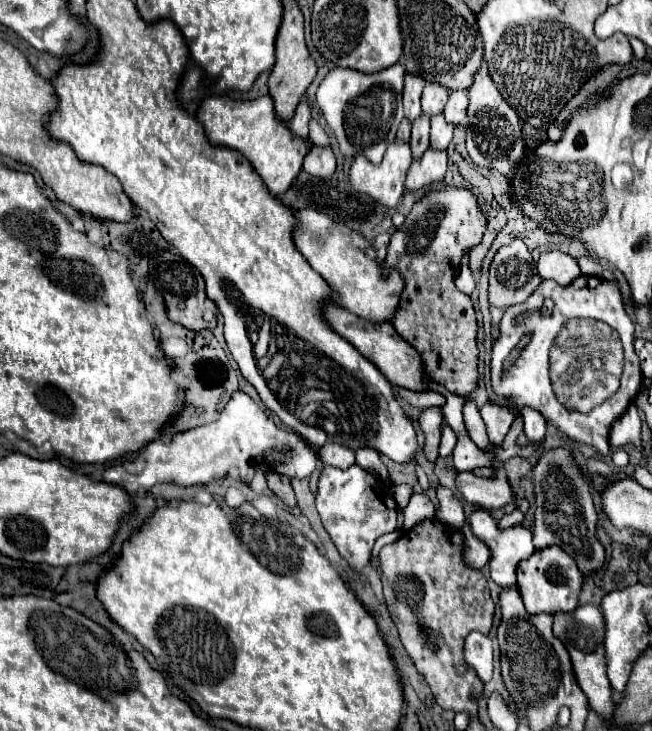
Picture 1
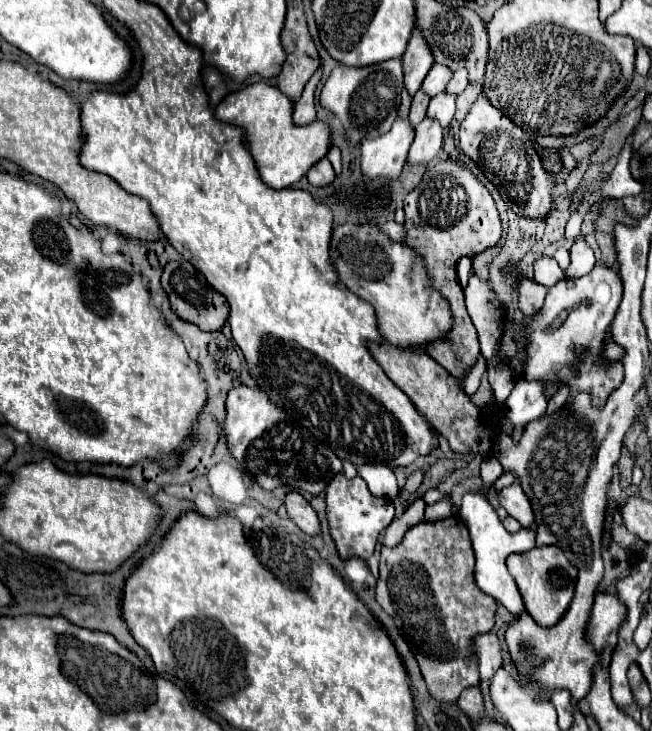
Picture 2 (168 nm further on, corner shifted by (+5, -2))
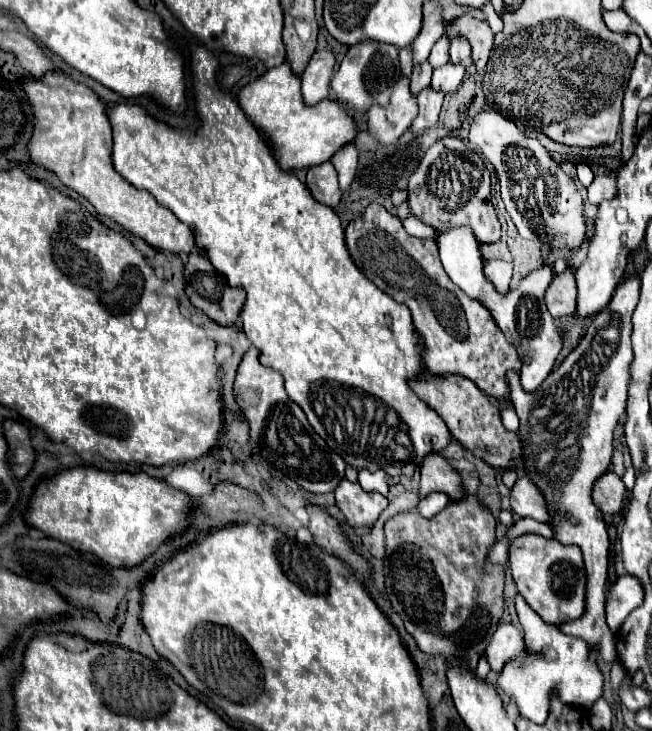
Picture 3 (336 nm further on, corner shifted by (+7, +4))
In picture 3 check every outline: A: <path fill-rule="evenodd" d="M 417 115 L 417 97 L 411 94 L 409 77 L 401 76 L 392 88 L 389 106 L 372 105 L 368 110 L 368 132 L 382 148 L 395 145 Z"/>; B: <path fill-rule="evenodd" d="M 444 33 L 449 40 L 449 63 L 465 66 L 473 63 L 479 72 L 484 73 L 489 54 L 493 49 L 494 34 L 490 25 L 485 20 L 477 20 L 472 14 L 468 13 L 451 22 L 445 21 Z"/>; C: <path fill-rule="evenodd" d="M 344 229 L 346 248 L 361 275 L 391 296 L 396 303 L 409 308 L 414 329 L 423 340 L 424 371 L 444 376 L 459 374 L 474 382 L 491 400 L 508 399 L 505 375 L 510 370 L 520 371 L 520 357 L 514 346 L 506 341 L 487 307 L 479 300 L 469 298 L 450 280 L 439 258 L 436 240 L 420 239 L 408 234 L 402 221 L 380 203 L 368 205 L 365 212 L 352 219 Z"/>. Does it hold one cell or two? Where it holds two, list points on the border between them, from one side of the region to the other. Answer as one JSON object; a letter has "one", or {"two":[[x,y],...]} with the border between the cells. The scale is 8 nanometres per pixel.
{"A":"one","B":{"two":[[449,41],[453,37],[462,36],[470,46],[470,60],[472,62]]},"C":"one"}

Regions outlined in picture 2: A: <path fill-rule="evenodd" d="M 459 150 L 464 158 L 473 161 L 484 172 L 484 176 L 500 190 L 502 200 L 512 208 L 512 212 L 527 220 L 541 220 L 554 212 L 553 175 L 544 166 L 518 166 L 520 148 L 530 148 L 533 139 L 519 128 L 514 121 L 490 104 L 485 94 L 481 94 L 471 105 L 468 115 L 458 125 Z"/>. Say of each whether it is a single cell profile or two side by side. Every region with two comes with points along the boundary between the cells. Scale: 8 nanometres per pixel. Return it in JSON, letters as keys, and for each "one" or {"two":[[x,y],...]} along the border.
{"A":"one"}

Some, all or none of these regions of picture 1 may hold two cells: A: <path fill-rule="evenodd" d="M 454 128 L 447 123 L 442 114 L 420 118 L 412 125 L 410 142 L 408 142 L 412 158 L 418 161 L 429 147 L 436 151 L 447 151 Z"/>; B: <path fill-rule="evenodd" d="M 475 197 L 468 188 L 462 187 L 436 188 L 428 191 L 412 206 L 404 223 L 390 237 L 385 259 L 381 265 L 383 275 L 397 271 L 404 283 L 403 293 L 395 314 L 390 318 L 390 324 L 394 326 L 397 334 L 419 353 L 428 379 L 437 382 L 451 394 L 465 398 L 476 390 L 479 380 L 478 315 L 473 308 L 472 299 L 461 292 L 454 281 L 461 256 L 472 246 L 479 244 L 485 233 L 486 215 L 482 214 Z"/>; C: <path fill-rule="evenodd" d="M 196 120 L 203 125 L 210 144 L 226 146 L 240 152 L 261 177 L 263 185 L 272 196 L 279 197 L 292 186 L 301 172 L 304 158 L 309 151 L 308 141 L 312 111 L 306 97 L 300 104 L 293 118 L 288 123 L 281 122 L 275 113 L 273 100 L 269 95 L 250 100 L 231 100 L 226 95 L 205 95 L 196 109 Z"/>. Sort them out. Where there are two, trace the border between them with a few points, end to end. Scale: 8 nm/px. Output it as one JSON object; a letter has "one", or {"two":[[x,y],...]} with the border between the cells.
{"A":{"two":[[430,117],[429,132],[430,146]]},"B":"one","C":{"two":[[288,123],[288,129],[295,136],[307,139]]}}

